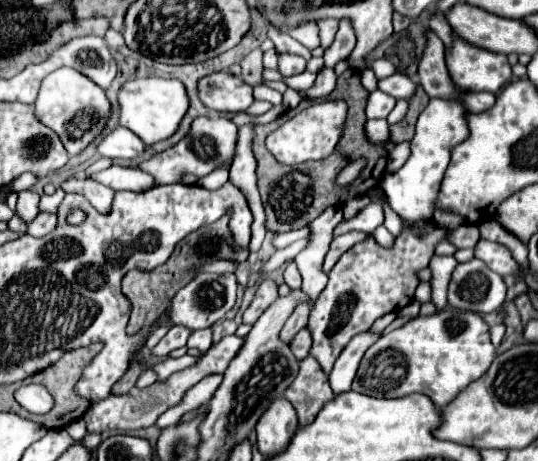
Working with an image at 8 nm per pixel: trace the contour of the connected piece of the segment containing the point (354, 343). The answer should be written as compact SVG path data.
M365 330L351 338L349 346L345 346L345 350L337 358L337 362L329 374L329 382L331 382L331 388L335 394L351 390L351 382L357 374L357 366L363 358L365 350L369 346L373 346L373 342L377 342L379 338L381 338L381 332L371 332L371 330Z

